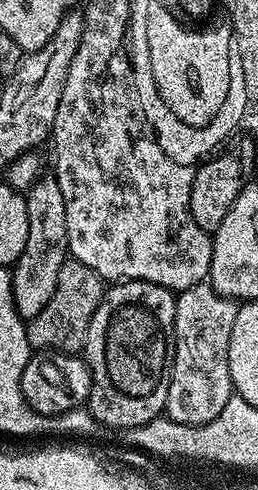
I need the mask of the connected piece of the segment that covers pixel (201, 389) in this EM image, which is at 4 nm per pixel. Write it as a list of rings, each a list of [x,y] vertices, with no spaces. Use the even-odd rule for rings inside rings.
[[[200,283],[182,290],[175,298],[175,355],[172,359],[169,395],[165,416],[182,425],[204,425],[225,408],[233,395],[229,375],[229,334],[233,319],[237,319],[239,305],[230,297],[221,296],[209,283]]]

